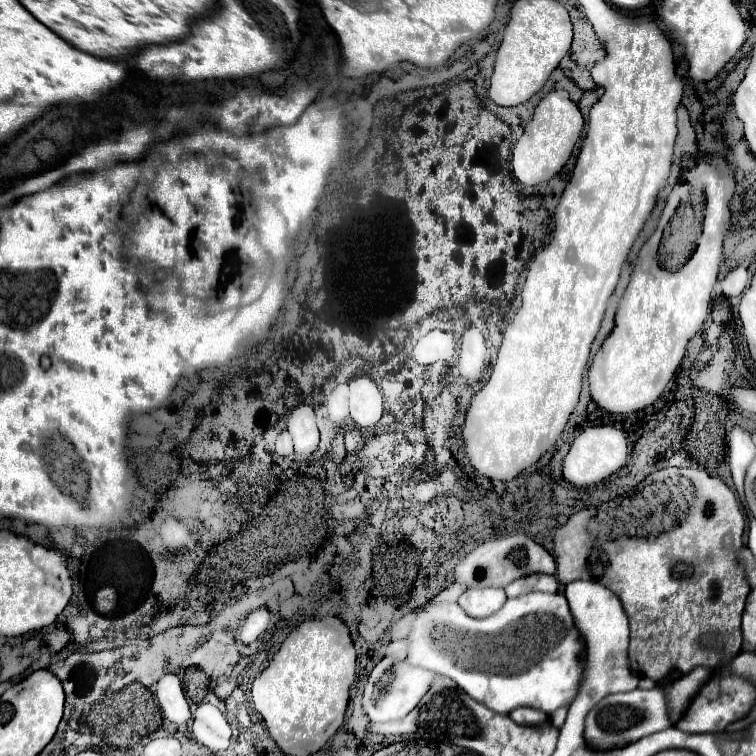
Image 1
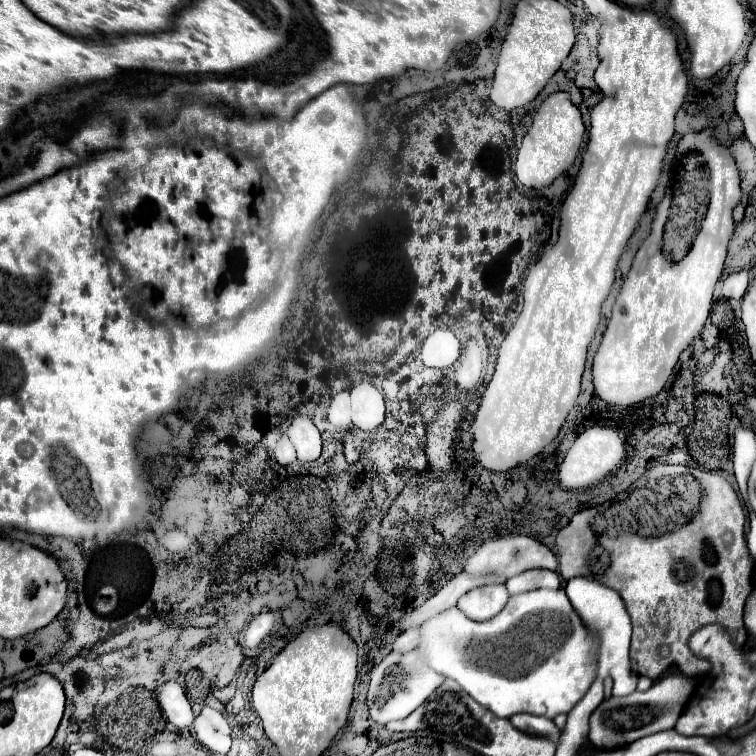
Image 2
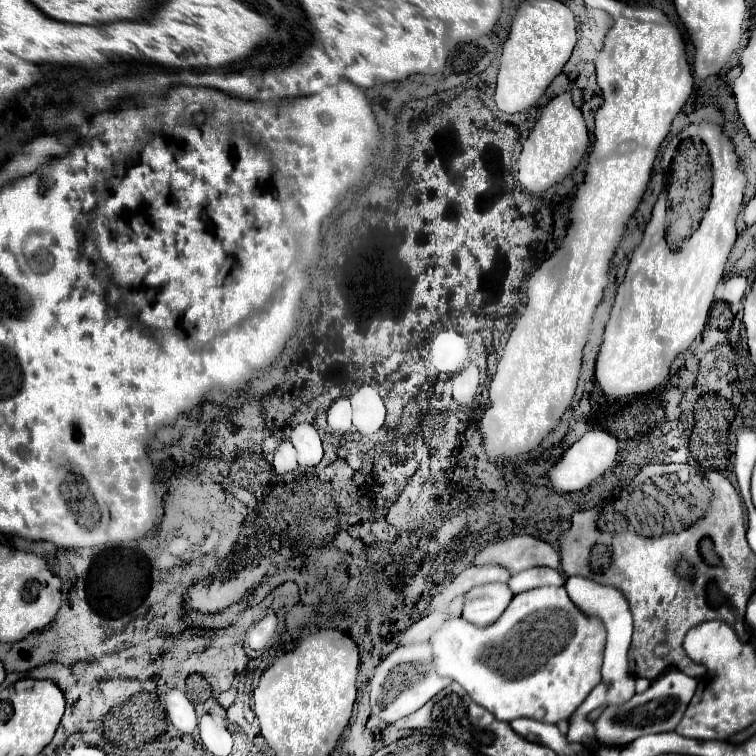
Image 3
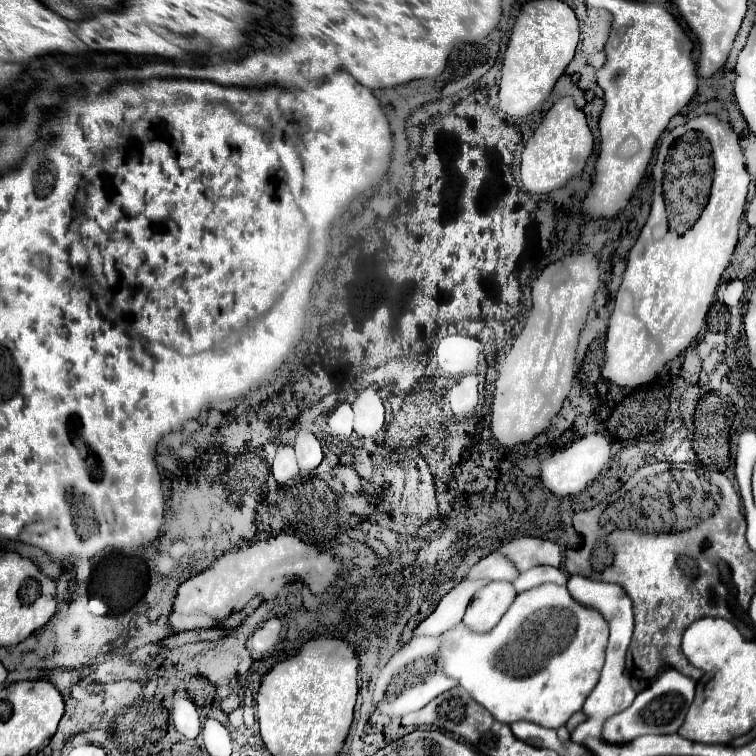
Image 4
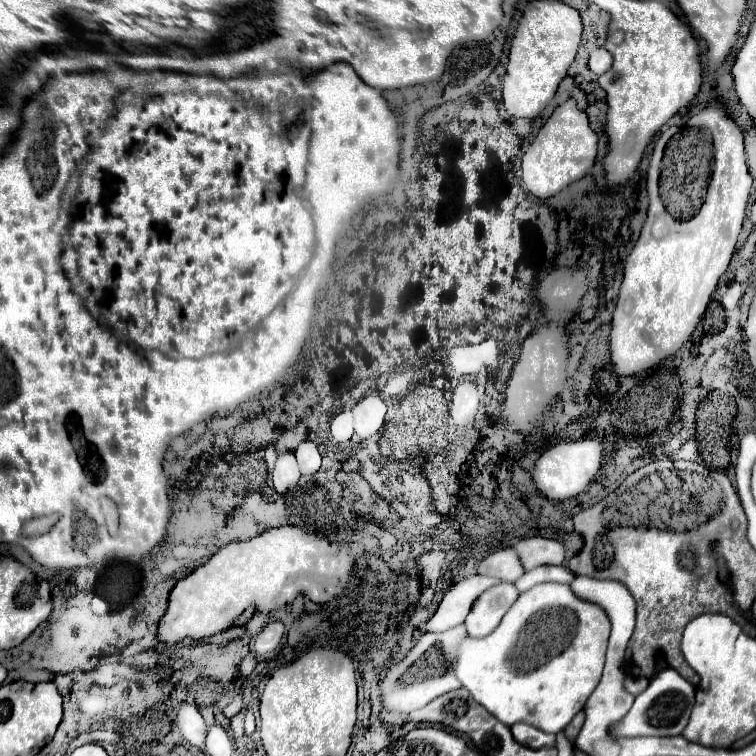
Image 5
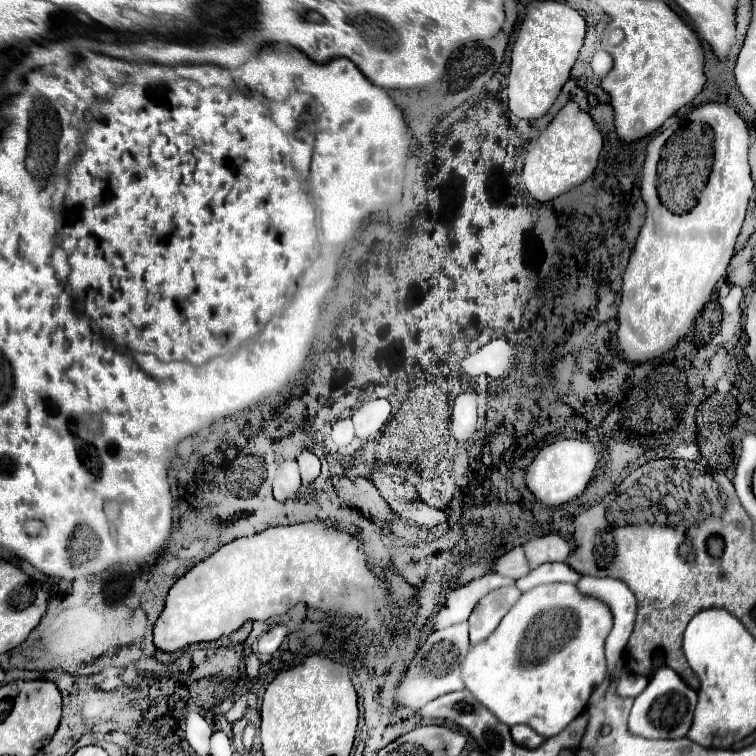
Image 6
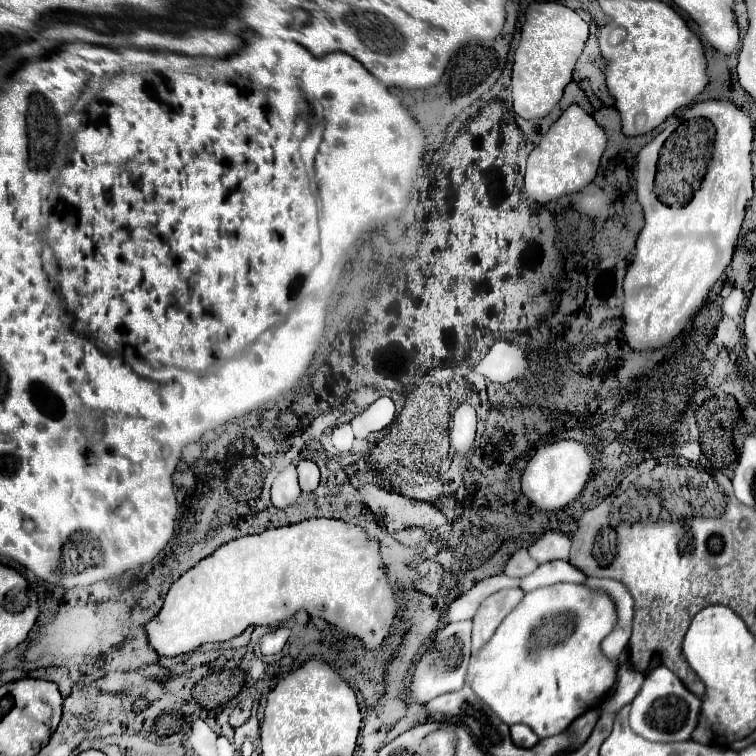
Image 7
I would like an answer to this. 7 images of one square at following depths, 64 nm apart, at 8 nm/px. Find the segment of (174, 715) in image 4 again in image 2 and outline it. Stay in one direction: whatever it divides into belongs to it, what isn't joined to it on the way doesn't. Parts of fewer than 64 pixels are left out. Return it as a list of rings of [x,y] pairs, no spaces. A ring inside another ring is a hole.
[[[166,682],[158,690],[158,704],[164,712],[164,718],[172,722],[176,728],[190,728],[194,722],[194,714],[190,702],[184,694],[184,688],[178,682]]]

